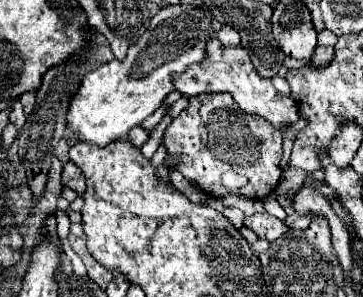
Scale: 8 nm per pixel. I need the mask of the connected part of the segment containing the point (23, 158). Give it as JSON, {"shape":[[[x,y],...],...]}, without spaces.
{"shape":[[[90,27],[90,31],[86,31],[86,45],[76,53],[70,55],[66,61],[50,67],[46,71],[46,75],[42,77],[42,85],[38,89],[36,95],[36,105],[34,111],[28,115],[26,125],[22,127],[20,135],[18,135],[18,157],[20,157],[20,165],[26,173],[28,185],[32,189],[32,197],[38,201],[44,197],[46,191],[46,181],[48,181],[48,173],[50,173],[50,157],[54,147],[58,145],[58,141],[64,137],[66,131],[66,111],[70,109],[70,101],[76,95],[82,77],[88,71],[98,69],[100,65],[108,63],[110,59],[114,59],[110,43],[96,31]]]}

